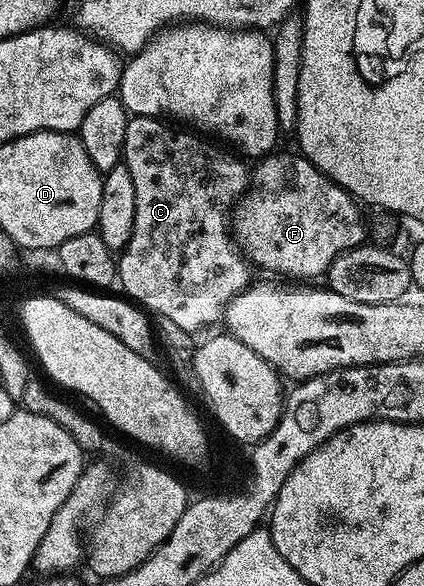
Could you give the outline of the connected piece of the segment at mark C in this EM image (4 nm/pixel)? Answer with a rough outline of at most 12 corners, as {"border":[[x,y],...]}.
{"border":[[129,117],[131,301],[189,332],[253,281],[243,157]]}

